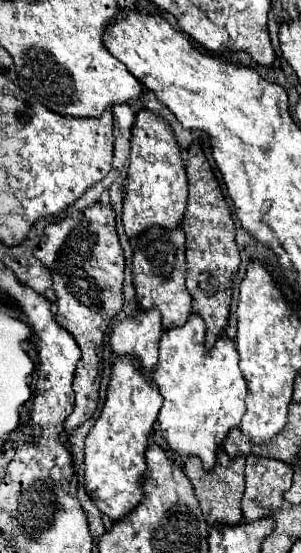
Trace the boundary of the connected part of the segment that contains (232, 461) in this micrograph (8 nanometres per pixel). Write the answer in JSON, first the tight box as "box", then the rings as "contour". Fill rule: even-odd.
{"box":[185,448,245,526],"contour":[[[219,448],[217,452],[217,462],[215,468],[211,472],[205,472],[201,466],[201,460],[191,456],[185,462],[185,474],[191,480],[193,488],[195,488],[195,496],[201,504],[201,510],[205,514],[205,522],[209,526],[217,526],[217,524],[227,524],[227,526],[235,526],[237,522],[243,520],[241,516],[241,496],[243,496],[243,470],[245,470],[245,458],[237,456],[237,458],[229,458],[225,454],[223,448]]]}

